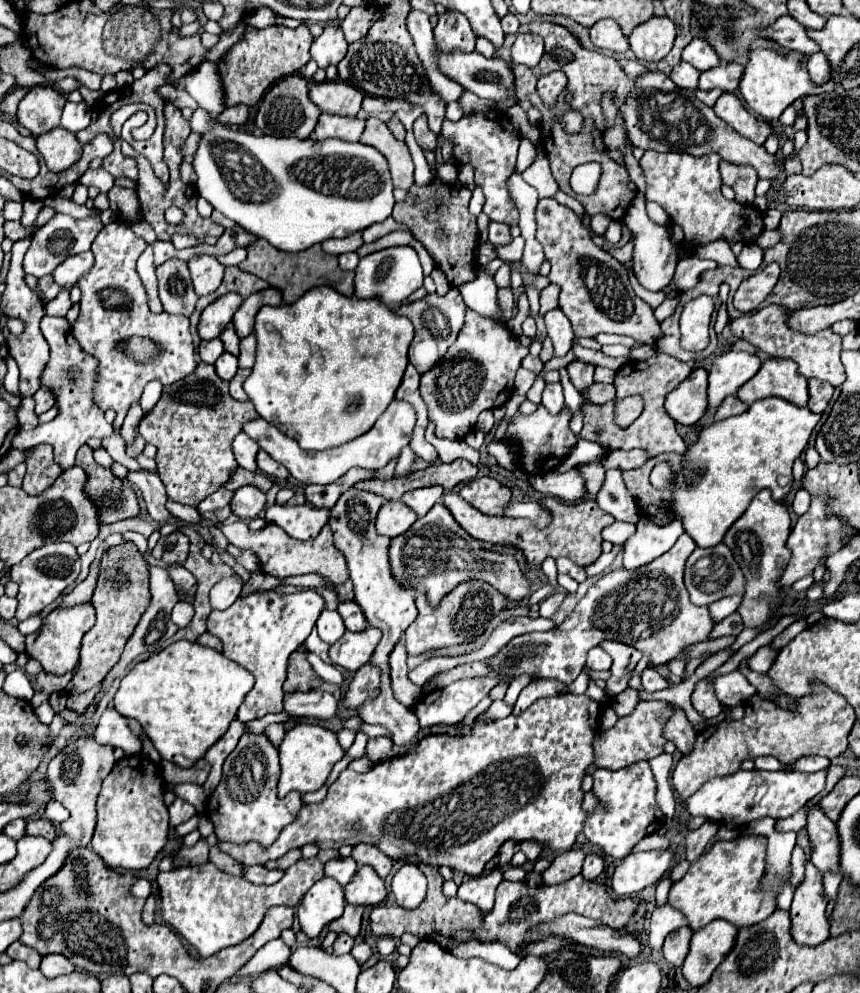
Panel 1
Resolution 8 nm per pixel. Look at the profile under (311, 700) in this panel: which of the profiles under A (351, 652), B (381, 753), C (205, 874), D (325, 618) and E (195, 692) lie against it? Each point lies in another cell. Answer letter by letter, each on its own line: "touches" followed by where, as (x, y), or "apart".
A: apart
B: apart
C: apart
D: apart
E: apart

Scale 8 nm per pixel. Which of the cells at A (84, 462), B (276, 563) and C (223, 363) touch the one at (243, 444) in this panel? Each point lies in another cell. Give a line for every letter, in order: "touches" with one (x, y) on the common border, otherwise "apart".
A: apart
B: apart
C: apart

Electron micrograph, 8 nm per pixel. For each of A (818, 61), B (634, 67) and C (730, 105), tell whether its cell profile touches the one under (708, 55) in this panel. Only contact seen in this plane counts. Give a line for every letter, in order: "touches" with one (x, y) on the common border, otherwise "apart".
A: apart
B: apart
C: apart

